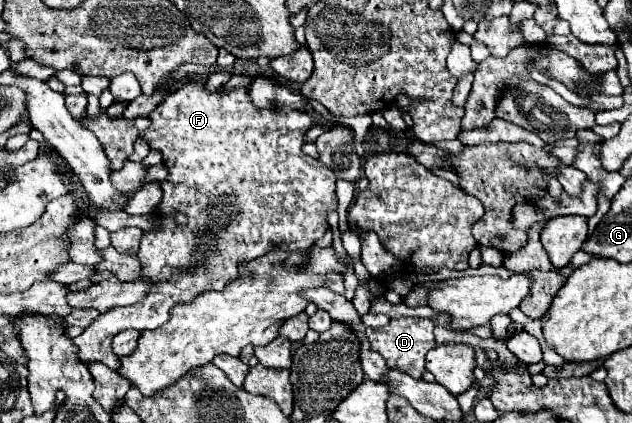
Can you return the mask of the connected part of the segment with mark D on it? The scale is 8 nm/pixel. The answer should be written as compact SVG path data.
M399 317L391 319L389 325L379 327L379 329L367 329L367 339L371 343L371 349L377 351L389 367L403 369L405 373L413 375L415 379L421 379L425 371L425 355L429 349L433 349L437 344L433 337L433 321L431 319L411 319L411 317Z

